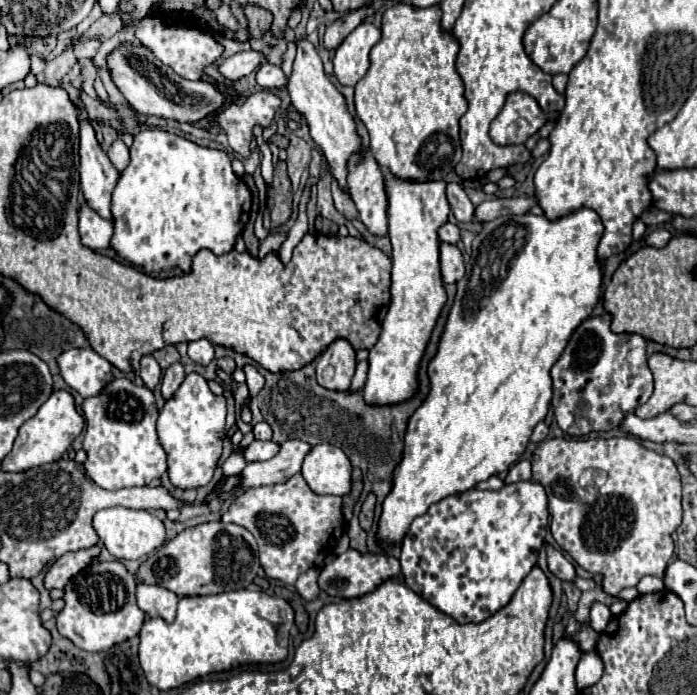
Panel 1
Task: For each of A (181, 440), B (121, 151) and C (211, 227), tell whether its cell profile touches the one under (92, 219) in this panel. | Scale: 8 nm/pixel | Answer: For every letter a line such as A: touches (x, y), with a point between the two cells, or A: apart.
A: apart
B: apart
C: touches (112, 236)

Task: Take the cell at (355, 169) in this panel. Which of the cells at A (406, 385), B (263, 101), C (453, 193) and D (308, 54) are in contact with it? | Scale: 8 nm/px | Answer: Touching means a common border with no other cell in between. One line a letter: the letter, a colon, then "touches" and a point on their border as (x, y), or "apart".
A: touches (387, 203)
B: apart
C: apart
D: touches (348, 168)

